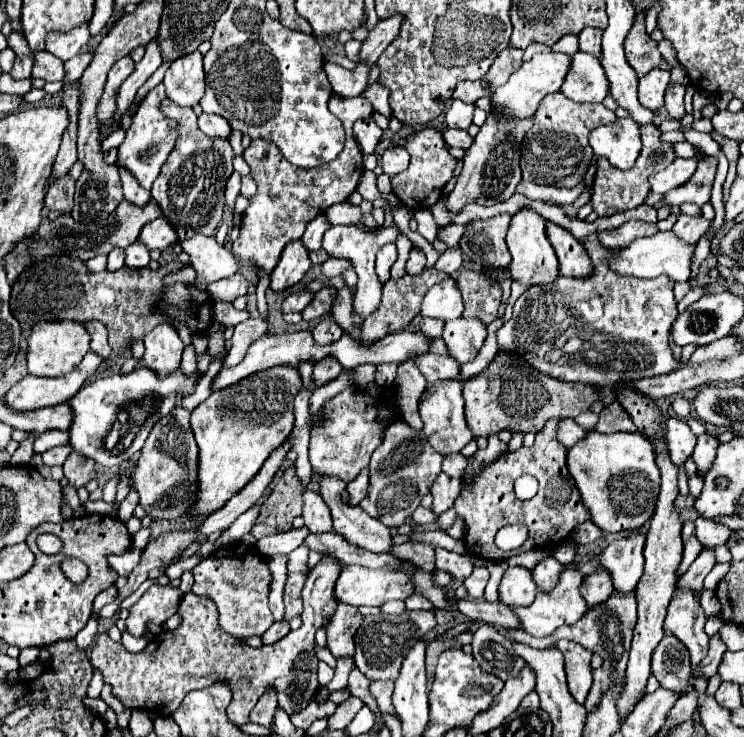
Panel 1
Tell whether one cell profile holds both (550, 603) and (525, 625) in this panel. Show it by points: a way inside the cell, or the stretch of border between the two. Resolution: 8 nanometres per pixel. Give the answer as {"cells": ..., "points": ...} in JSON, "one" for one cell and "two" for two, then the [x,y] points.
{"cells":"one","points":[[536,610]]}

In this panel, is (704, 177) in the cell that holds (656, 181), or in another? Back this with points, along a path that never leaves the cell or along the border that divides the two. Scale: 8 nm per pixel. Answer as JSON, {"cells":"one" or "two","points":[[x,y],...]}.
{"cells":"two","points":[[664,194],[676,187],[684,186],[684,183],[687,183],[688,179],[691,179],[692,175],[696,172],[698,160]]}

